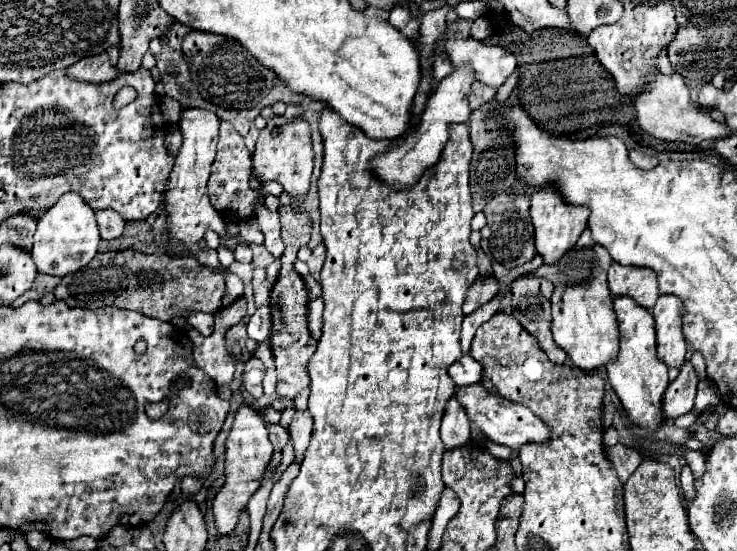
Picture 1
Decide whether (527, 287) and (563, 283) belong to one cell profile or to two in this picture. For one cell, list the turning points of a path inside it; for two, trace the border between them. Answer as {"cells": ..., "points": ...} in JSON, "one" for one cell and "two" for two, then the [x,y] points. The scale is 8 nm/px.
{"cells":"two","points":[[530,276],[538,277],[541,279]]}

